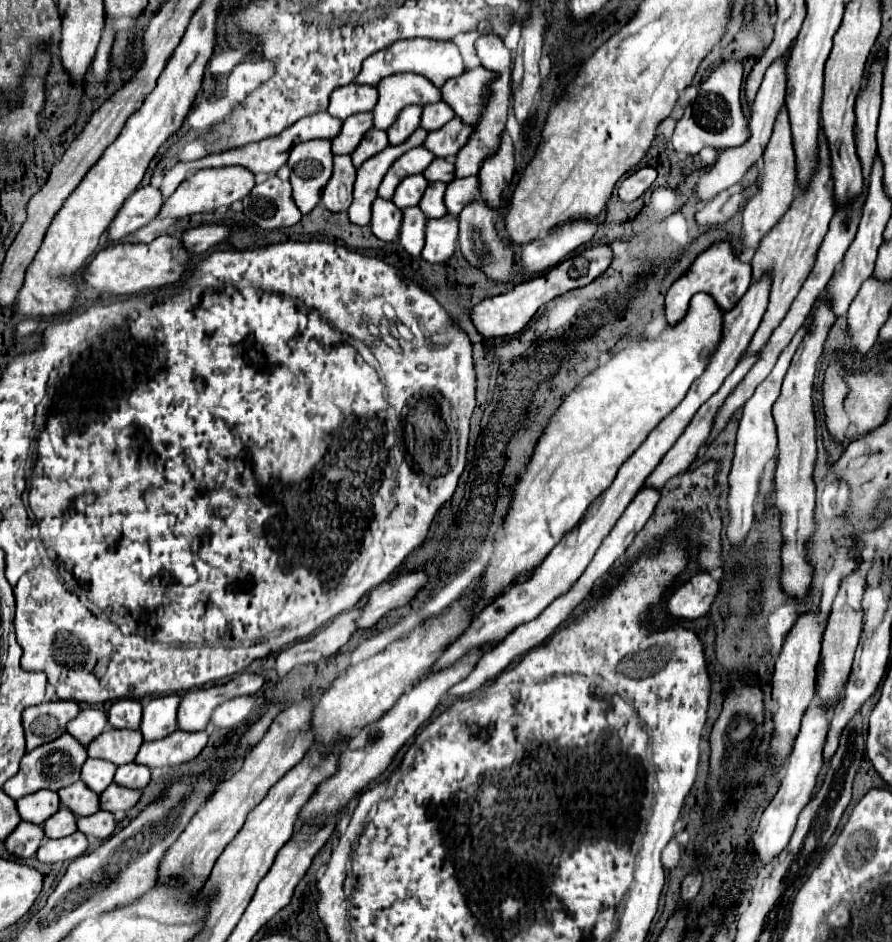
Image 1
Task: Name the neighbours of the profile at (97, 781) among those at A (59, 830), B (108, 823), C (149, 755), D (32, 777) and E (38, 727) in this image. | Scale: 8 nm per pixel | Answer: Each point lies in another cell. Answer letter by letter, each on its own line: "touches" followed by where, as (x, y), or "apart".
A: apart
B: apart
C: apart
D: touches (81, 767)
E: apart

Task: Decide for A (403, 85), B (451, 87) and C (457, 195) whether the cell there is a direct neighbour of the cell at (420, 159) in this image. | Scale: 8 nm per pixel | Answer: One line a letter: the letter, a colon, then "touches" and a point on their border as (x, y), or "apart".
A: apart
B: apart
C: apart

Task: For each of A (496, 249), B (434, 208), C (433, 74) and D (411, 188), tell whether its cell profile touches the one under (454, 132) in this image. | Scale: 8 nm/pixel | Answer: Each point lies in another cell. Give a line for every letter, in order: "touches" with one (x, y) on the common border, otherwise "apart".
A: apart
B: apart
C: apart
D: apart

